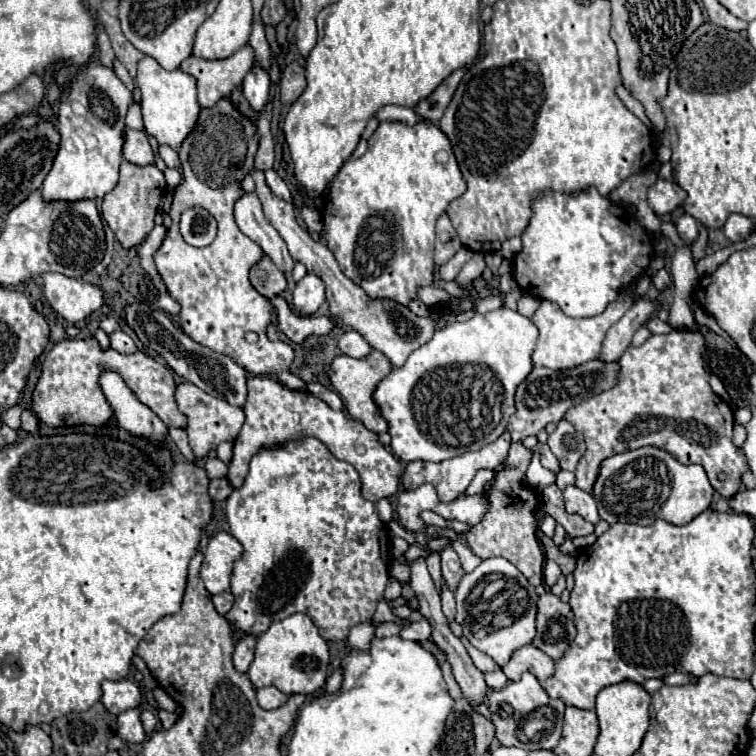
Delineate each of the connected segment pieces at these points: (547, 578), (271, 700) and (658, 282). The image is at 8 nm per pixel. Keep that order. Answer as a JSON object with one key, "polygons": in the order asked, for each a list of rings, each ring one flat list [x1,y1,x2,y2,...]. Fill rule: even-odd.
{"polygons":[[[546,561,546,565,544,565,544,585,552,587,558,577,560,577,560,567,554,561]],[[276,687,256,689,256,695,258,695,258,703,260,703,262,709,276,709,276,707,280,707,288,701,288,695,284,695]],[[660,269,658,273,656,273,656,277,652,279,652,283,656,285,656,289,658,291,666,291,670,285,672,285,672,279,670,279,670,273,666,271,666,269]]]}

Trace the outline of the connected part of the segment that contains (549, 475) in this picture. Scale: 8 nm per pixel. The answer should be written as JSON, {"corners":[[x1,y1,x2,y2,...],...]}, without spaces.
{"corners":[[534,452,526,471,526,484,541,493,545,487,555,483,555,480,556,475,541,465,540,455]]}

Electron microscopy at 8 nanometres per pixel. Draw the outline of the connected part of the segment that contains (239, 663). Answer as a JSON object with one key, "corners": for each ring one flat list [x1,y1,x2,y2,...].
{"corners":[[246,635,234,649,234,669,240,673,246,673,250,663,254,661,254,647,256,647,256,637]]}

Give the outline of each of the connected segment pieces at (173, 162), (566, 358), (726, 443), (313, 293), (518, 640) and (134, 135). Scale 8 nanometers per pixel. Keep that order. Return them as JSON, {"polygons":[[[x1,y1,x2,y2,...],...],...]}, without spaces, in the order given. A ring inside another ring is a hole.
{"polygons":[[[160,145,160,157,164,159,166,167,172,167,172,169,178,169,178,167,180,167,180,159,178,157,178,153,176,153,172,147]],[[622,291,620,299,616,303,610,303,610,307,606,307,606,311,602,315,588,317,588,319,574,319,574,317,564,315,556,303,542,301,540,307,534,311,534,315,530,317,532,323,540,331,536,349,532,353,532,363,560,371,560,369,572,369,576,365,582,365,586,361,596,359,600,353,600,345,602,345,606,331,632,307,632,303,634,303,632,293]],[[674,329,668,335,650,335,644,345,628,347,618,359,618,383,612,389,566,411,564,419,582,431,586,441,586,453,576,467,576,487,592,493,604,459,650,445,668,451,682,465,702,465,722,497,730,499,738,491,748,463,732,443,732,407,710,389,710,373,702,359,704,345,700,331],[718,471,728,473,728,479,718,481]],[[306,275,294,289,292,309,300,317,310,317,324,303,324,283,316,275]],[[484,559,472,573,466,573,456,589,458,613,456,621,464,629,464,637,482,653,490,655,500,667,504,667,510,655,532,643,536,635,536,591,526,577,506,559]],[[126,127,124,129,122,153,124,153,126,161,136,163,136,165,150,165,150,163,154,163,152,147,150,147,148,137,144,135,144,131,136,131,136,129]]]}

